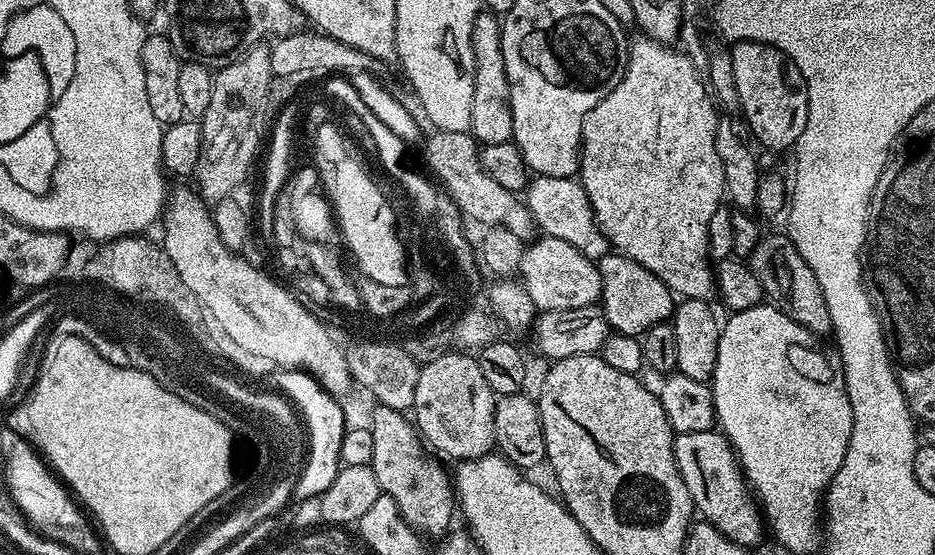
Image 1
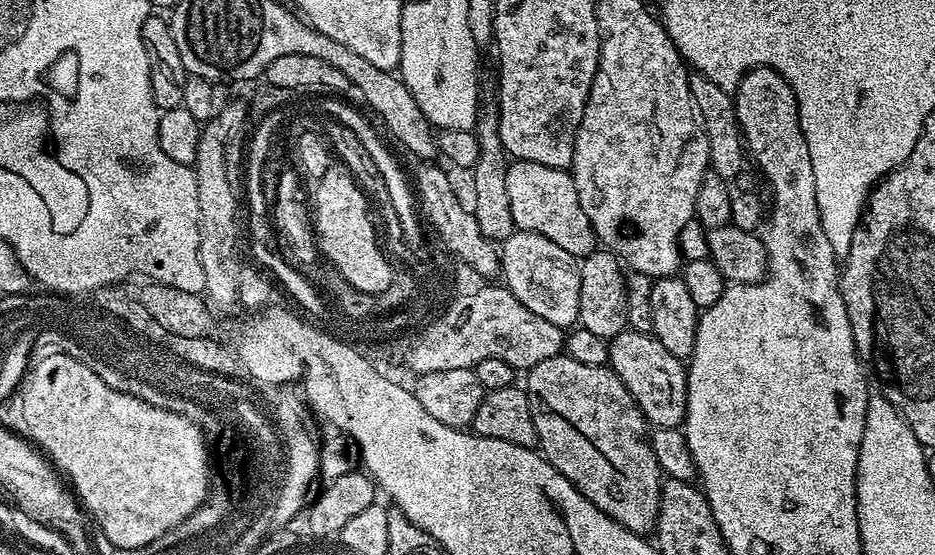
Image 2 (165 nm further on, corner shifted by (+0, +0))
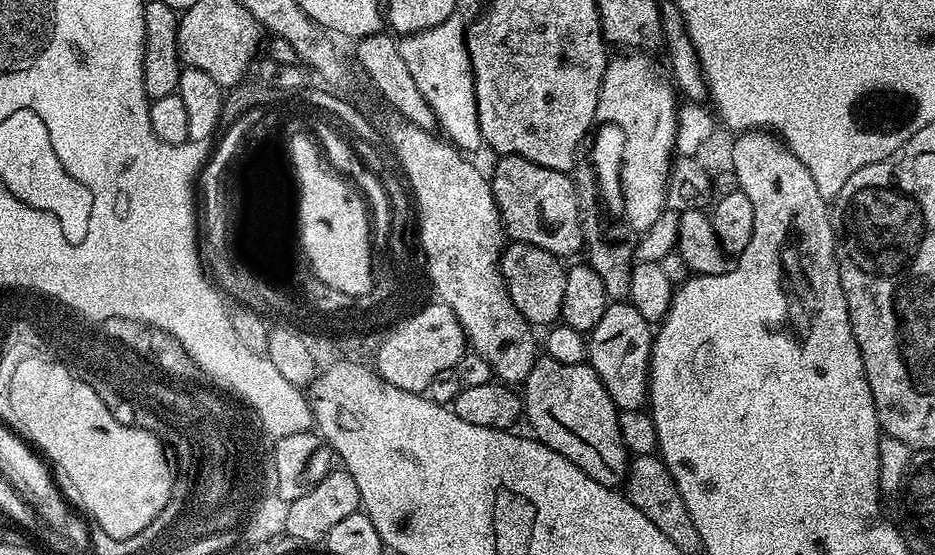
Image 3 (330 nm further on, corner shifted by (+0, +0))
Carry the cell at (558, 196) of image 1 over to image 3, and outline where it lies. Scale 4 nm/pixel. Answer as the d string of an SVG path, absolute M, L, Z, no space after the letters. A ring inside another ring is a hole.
M501 156L495 162L490 183L505 233L517 244L541 248L557 258L579 253L584 247L584 231L575 179L567 172L538 166L521 156Z

